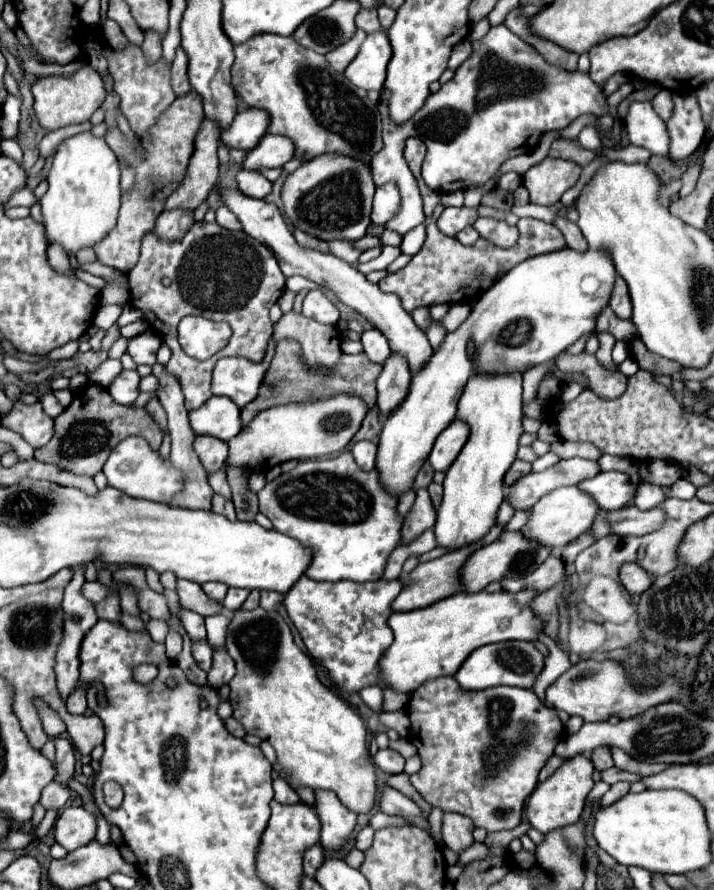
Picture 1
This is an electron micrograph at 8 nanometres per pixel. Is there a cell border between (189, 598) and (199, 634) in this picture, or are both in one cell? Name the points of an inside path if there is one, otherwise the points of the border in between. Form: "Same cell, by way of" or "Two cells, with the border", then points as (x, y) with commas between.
Two cells, with the border (181, 605), (184, 608), (186, 608), (186, 610), (196, 612), (196, 614), (200, 614), (200, 616), (203, 616), (206, 619)

